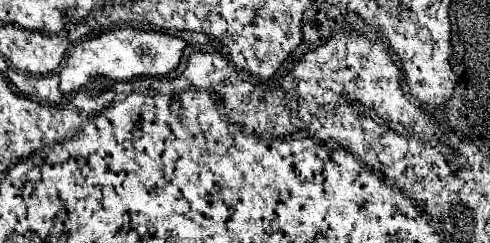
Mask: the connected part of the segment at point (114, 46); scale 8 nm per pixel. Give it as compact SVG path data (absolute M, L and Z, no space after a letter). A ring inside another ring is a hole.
M121 27L107 31L87 41L79 41L70 51L65 65L59 70L60 90L63 95L79 91L94 77L109 77L116 81L131 81L135 77L165 77L177 69L181 53L185 49L181 37L171 37L155 31L137 31L131 27Z

